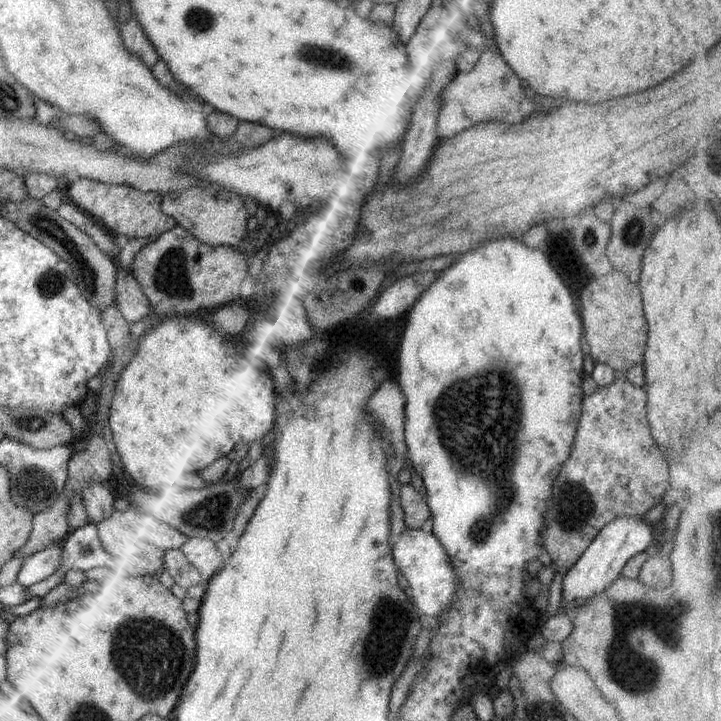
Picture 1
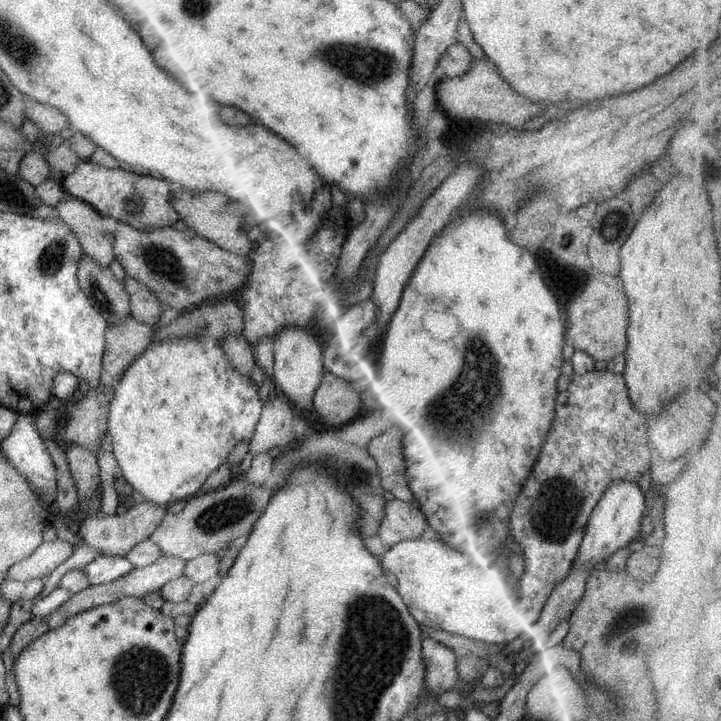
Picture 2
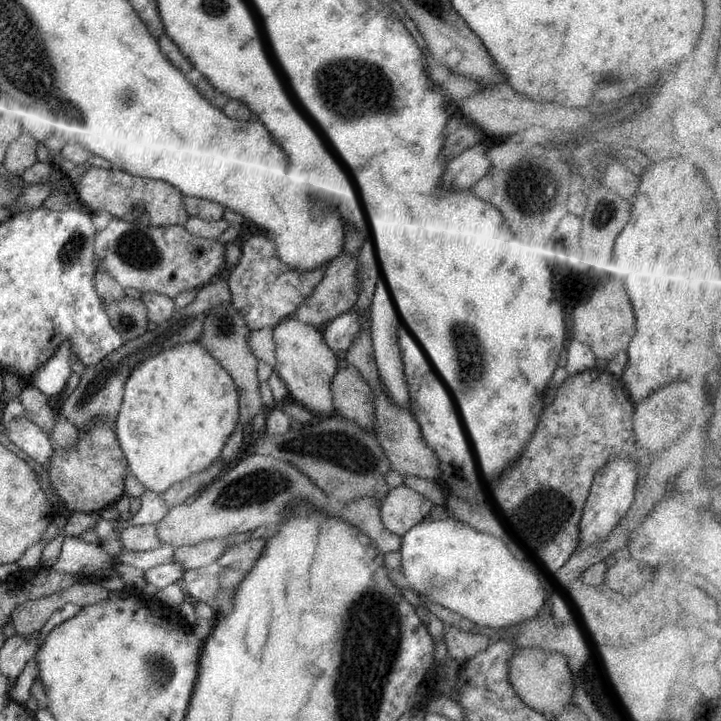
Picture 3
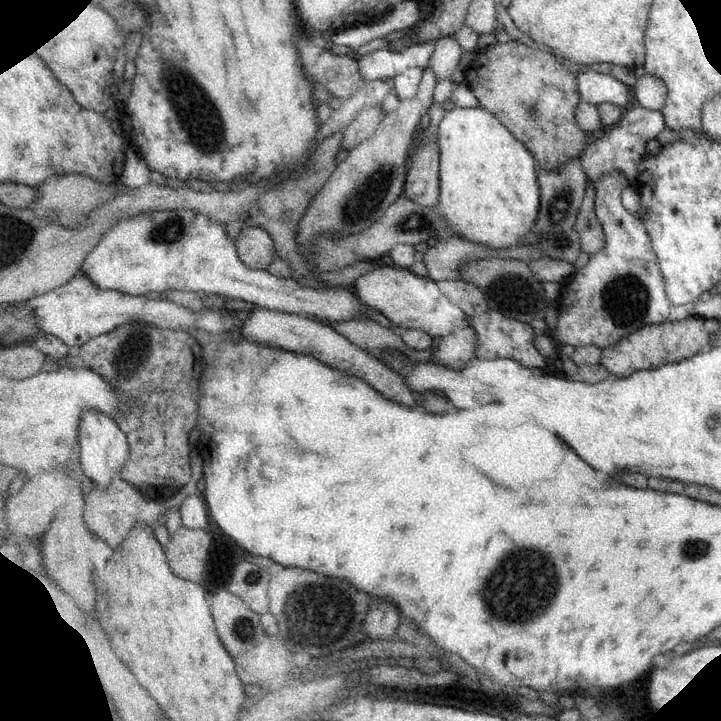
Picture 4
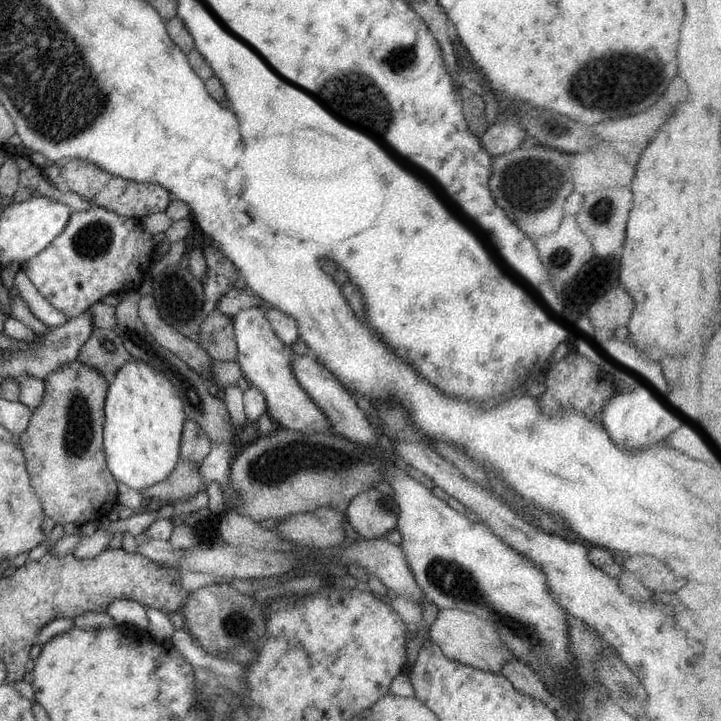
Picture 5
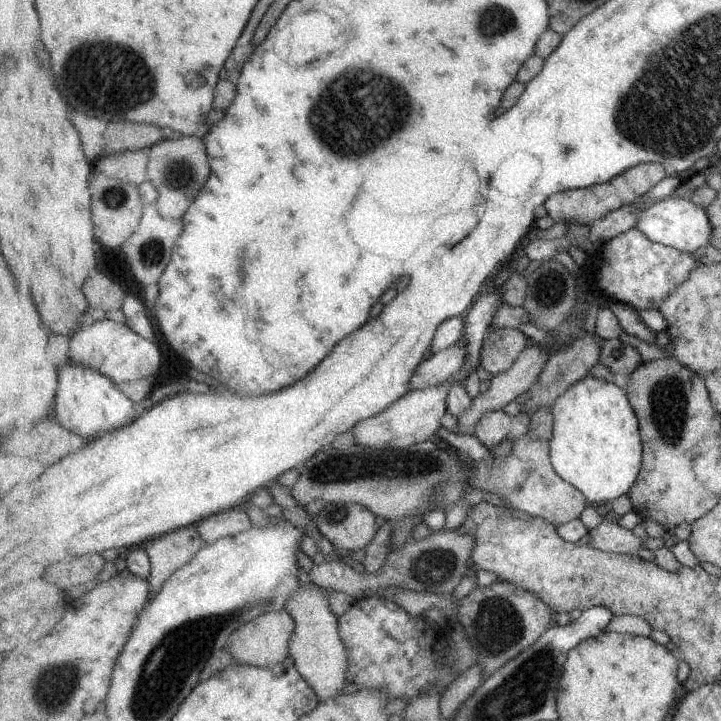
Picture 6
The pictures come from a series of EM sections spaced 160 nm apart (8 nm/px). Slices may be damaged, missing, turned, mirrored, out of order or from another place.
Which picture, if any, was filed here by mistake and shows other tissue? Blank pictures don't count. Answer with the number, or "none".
none

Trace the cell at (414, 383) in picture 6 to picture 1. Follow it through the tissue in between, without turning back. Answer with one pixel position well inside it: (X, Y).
(431, 582)

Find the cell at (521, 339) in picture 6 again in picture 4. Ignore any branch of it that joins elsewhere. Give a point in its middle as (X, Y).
(468, 298)

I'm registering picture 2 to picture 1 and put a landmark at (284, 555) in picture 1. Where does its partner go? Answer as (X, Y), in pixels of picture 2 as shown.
(276, 565)

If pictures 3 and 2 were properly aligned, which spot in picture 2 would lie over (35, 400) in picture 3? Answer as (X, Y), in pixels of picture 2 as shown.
(29, 406)

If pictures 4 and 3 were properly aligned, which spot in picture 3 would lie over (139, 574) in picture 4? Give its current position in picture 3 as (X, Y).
(666, 329)

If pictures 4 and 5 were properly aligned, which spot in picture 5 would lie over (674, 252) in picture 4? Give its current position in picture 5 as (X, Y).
(40, 251)

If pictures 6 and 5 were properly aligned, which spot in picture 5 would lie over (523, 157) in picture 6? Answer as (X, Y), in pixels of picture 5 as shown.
(201, 147)

